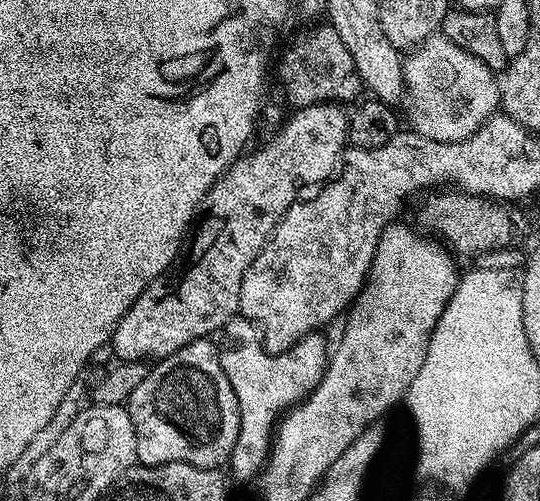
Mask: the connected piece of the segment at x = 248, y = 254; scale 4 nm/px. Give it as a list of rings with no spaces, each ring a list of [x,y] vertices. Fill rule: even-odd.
[[[338,103],[315,104],[292,110],[278,132],[280,135],[264,151],[240,155],[223,172],[223,176],[207,190],[201,205],[195,210],[195,221],[171,266],[143,290],[137,301],[133,301],[111,334],[109,347],[115,350],[116,360],[138,363],[164,359],[195,339],[214,336],[214,331],[216,334],[236,315],[241,297],[241,281],[249,265],[259,256],[260,249],[267,244],[271,232],[283,220],[283,214],[300,198],[299,183],[322,185],[336,174],[337,164],[349,143],[349,115],[346,110],[342,110],[344,108]]]

